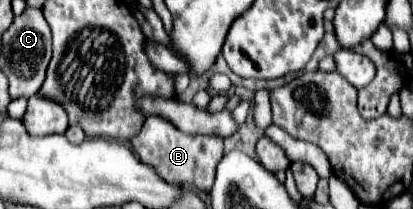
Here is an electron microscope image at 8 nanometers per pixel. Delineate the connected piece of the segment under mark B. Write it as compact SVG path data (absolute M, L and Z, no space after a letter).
M148 117L142 131L130 141L140 161L152 165L158 175L170 183L190 183L200 191L210 191L216 175L216 165L224 157L224 139L212 135L186 135L178 131L170 121L160 117Z

